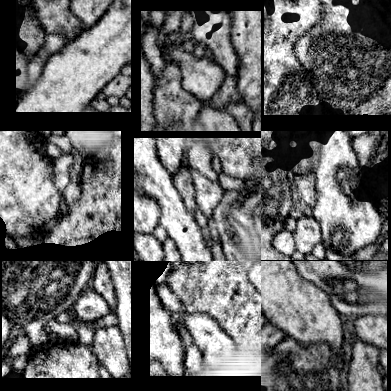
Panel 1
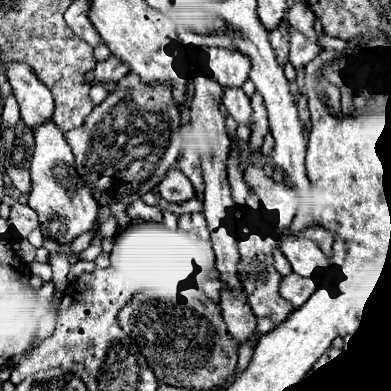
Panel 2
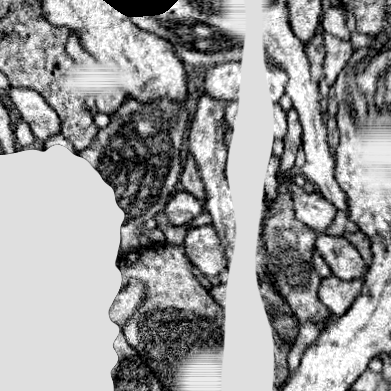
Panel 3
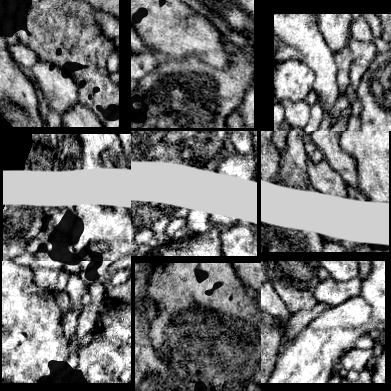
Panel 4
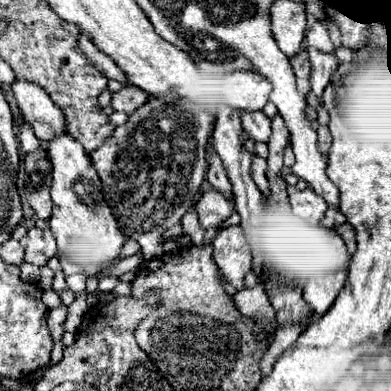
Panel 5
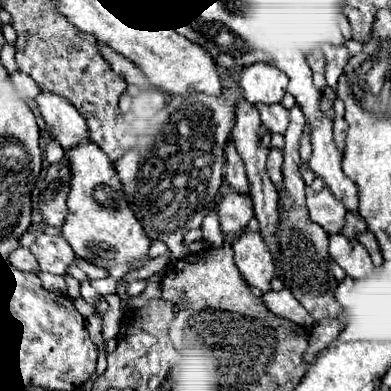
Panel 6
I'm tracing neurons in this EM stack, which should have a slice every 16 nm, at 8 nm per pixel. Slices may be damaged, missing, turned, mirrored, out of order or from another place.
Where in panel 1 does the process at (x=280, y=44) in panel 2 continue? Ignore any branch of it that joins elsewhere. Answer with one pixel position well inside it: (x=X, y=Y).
(x=183, y=181)

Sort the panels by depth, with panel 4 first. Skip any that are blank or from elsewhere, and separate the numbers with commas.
4, 6, 5, 3, 1, 2

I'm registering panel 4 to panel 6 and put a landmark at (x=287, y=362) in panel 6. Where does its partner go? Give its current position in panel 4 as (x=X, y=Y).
(x=262, y=356)

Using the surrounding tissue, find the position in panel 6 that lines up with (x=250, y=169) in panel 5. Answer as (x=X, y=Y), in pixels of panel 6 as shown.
(x=267, y=167)

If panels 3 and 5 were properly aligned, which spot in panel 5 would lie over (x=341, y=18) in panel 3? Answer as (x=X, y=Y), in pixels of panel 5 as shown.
(x=326, y=32)

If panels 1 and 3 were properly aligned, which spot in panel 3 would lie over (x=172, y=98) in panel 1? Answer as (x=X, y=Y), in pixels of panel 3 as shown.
(x=284, y=229)

